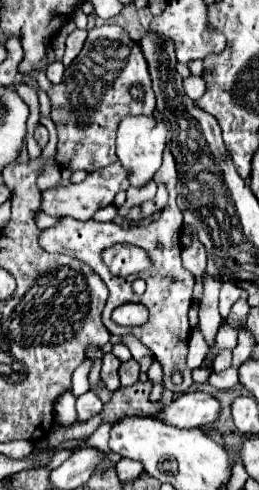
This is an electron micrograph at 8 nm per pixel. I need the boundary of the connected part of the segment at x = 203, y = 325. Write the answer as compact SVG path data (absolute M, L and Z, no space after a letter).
M202 272L202 284L204 284L204 296L200 300L200 330L210 346L210 350L214 350L214 338L216 332L222 324L222 316L218 312L218 292L222 282L218 282L218 278L210 278L208 274Z

